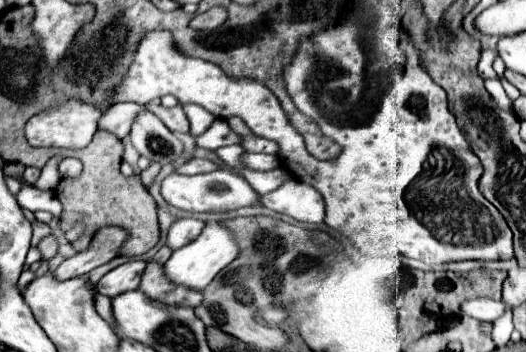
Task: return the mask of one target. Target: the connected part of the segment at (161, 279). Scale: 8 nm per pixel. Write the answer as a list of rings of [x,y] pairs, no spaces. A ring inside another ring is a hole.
[[[148,262],[144,274],[142,274],[142,282],[140,282],[140,290],[158,302],[164,302],[168,306],[190,306],[196,308],[202,302],[202,292],[196,290],[188,290],[182,286],[172,284],[164,272],[160,264],[152,264]]]

